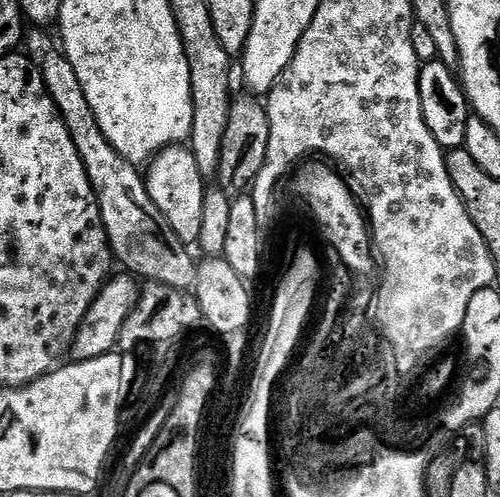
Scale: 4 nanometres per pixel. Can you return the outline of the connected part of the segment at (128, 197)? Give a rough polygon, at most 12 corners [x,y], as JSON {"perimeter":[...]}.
{"perimeter":[[26,39],[88,173],[115,260],[190,289],[196,259],[104,137],[72,63]]}

